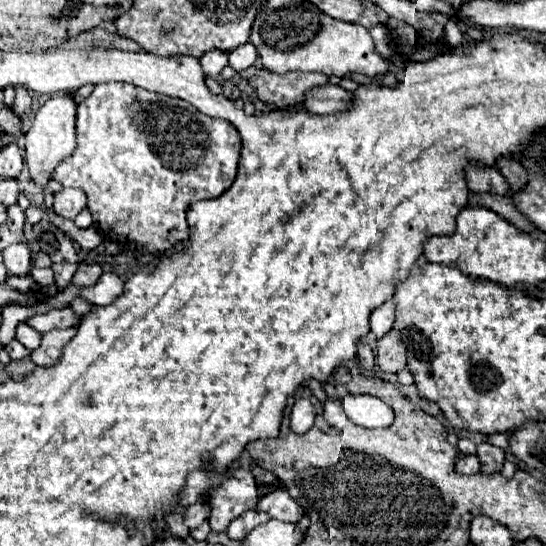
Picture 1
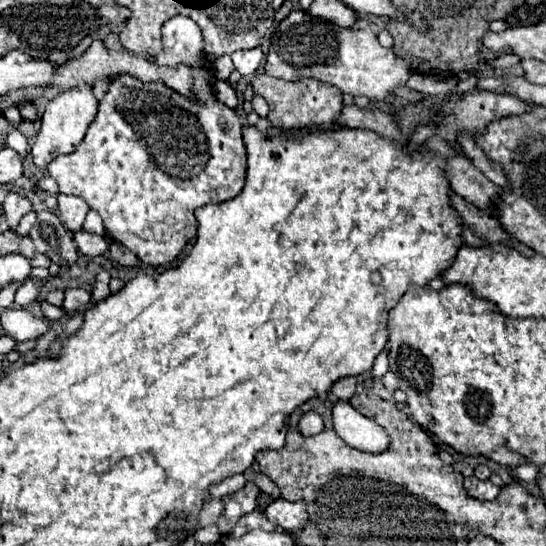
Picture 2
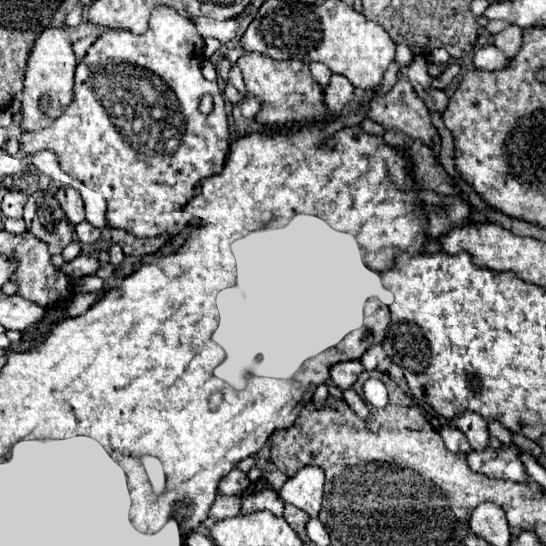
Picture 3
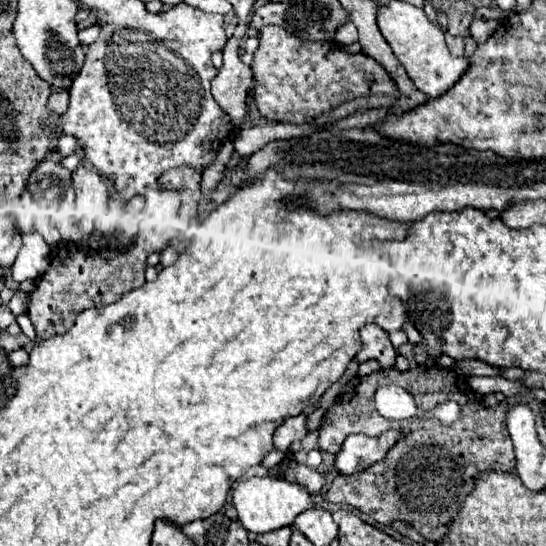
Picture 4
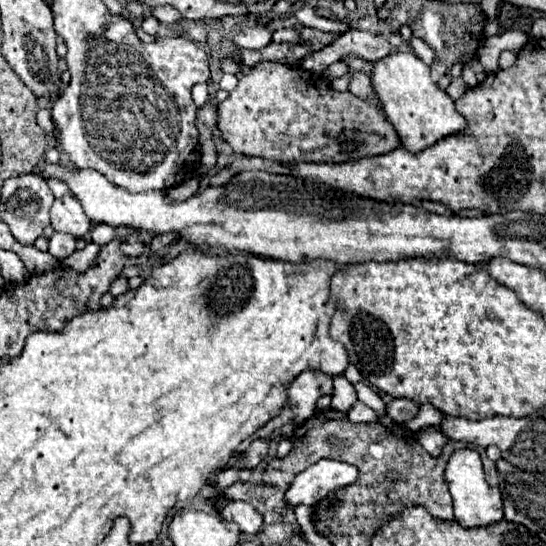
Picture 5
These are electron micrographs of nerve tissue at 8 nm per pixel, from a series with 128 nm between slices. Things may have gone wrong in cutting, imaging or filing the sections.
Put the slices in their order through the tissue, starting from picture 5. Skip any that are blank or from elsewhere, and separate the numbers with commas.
5, 4, 3, 2, 1

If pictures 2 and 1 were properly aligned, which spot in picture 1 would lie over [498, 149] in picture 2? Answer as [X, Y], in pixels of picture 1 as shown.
[490, 119]

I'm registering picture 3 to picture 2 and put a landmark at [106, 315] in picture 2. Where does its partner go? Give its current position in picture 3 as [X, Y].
[109, 303]

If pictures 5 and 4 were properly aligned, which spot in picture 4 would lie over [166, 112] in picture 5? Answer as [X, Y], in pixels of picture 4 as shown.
[185, 79]

